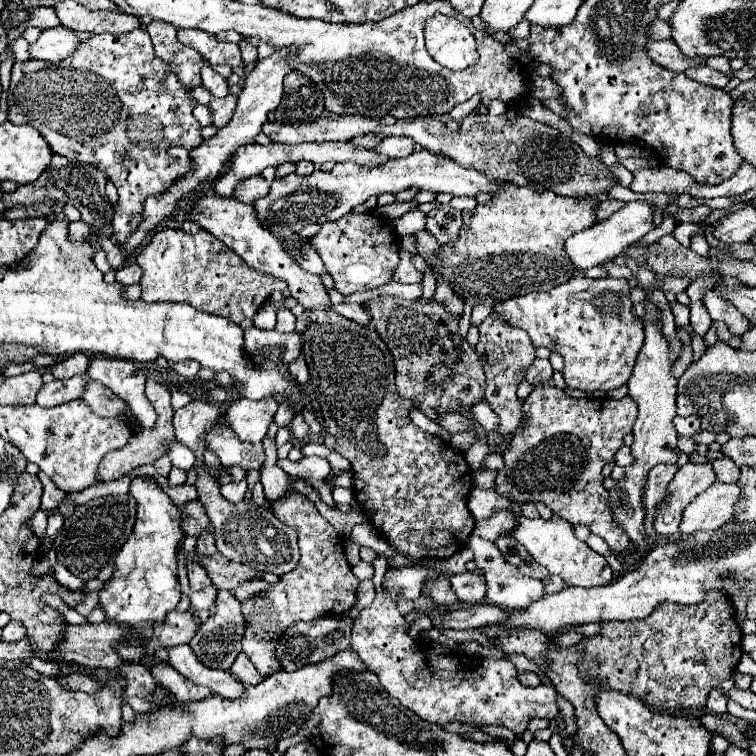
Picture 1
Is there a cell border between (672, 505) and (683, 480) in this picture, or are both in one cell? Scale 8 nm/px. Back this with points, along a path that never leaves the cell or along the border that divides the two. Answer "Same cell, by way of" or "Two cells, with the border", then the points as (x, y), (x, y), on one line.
Same cell, by way of (680, 493)

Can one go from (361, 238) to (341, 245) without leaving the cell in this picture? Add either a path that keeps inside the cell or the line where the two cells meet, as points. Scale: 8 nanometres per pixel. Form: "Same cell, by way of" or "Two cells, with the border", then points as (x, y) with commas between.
Same cell, by way of (360, 239)

